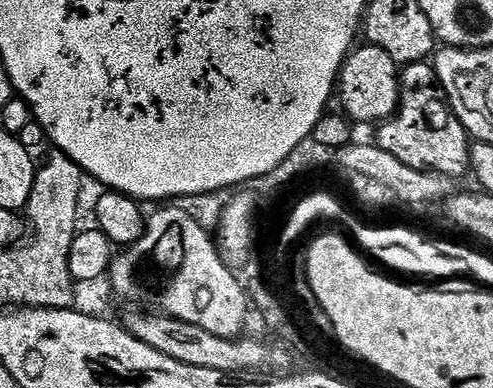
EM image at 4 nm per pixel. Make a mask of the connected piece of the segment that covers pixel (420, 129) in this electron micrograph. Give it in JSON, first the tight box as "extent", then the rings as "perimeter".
{"extent":[375,63,471,178],"perimeter":[[[432,63],[406,64],[400,69],[399,79],[401,82],[400,103],[396,112],[384,121],[377,132],[375,144],[387,154],[398,159],[401,164],[424,174],[436,174],[438,177],[454,178],[461,176],[471,168],[471,137],[461,124],[452,108],[449,107],[442,89],[438,87],[439,80],[435,75]]]}

